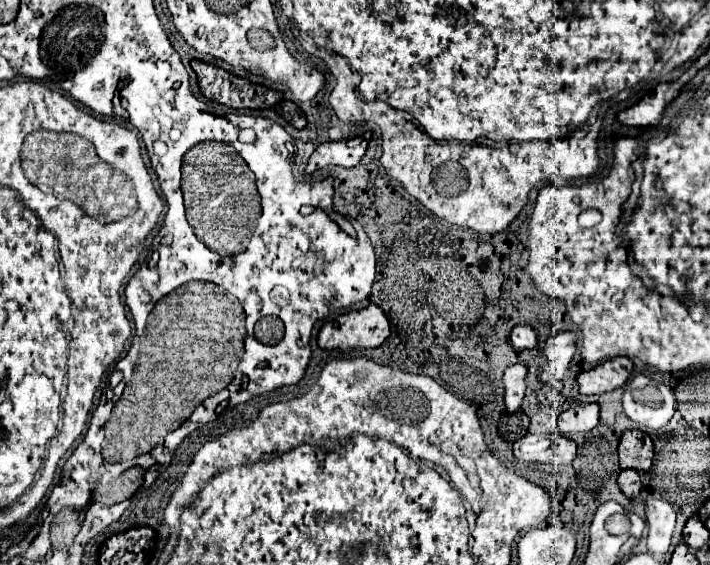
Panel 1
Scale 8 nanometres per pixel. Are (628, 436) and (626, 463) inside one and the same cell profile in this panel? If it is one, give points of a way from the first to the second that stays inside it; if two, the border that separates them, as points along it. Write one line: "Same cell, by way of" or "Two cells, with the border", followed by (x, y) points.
Same cell, by way of (628, 461)

